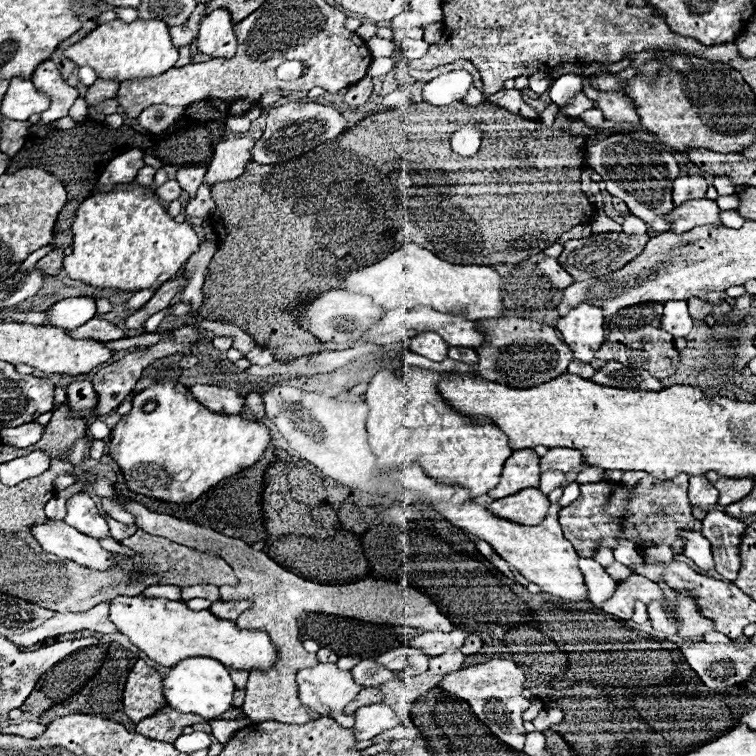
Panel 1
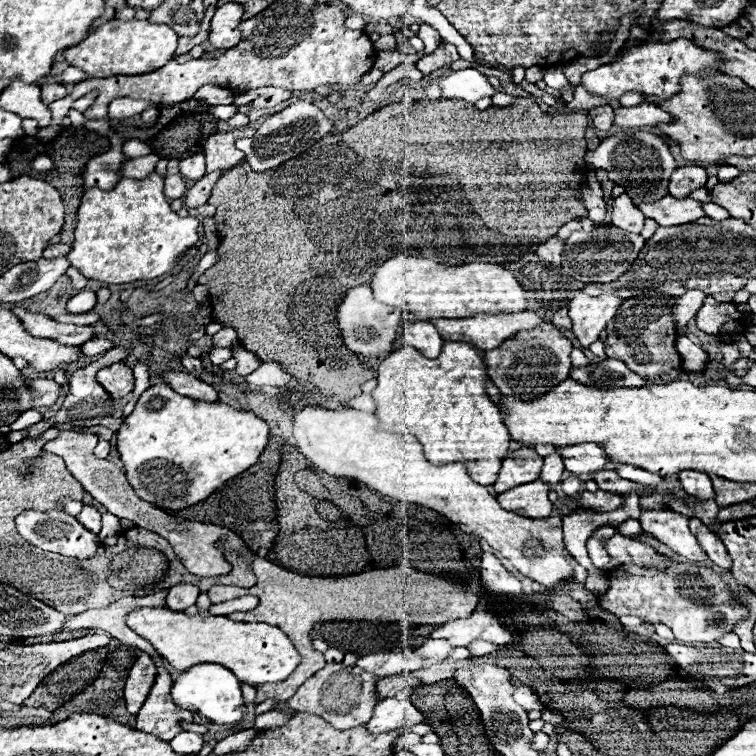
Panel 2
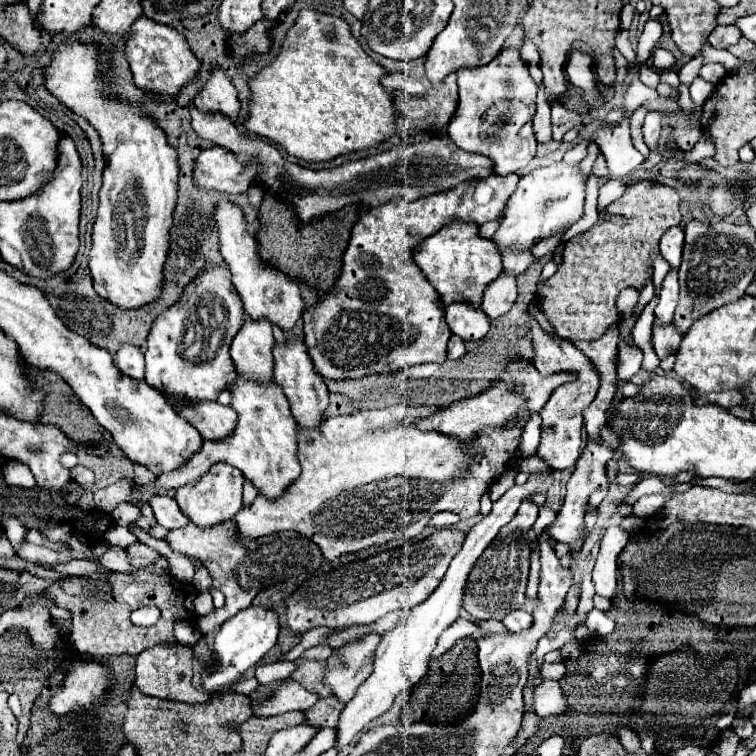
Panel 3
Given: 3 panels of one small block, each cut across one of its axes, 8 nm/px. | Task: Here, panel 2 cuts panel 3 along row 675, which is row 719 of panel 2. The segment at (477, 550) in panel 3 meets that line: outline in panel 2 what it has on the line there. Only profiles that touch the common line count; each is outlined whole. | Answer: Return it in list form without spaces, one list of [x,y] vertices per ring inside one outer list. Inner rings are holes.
[[[384,698],[376,704],[374,716],[366,724],[366,728],[374,734],[380,734],[380,732],[398,730],[398,728],[404,728],[404,726],[422,724],[422,722],[424,722],[424,716],[412,706],[410,700]]]

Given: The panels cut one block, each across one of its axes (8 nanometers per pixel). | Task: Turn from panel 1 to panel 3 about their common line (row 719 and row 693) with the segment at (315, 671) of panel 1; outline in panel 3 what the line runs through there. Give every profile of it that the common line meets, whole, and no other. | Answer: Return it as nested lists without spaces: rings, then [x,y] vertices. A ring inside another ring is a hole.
[[[366,634],[356,642],[340,646],[326,660],[325,683],[342,702],[348,702],[358,686],[374,672],[374,654],[381,640],[381,634]]]

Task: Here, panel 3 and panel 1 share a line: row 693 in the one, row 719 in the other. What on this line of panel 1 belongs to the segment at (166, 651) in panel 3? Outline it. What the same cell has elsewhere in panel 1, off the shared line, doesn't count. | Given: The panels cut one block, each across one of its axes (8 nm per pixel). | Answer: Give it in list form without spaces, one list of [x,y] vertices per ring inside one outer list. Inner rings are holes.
[[[166,704],[156,714],[140,720],[136,724],[136,732],[146,736],[146,738],[152,738],[152,740],[174,744],[174,740],[182,734],[182,730],[186,726],[192,726],[192,724],[198,724],[198,722],[204,722],[204,720],[200,716],[182,714],[176,708]]]

